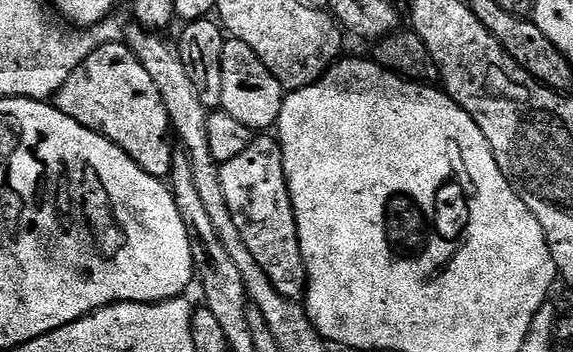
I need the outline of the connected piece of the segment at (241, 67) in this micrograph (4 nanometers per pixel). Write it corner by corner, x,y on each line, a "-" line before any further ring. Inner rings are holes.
229,37
223,45
223,101
220,110
230,114
253,133
265,133
276,128
287,91
274,77
271,69
259,61
255,49
243,41

